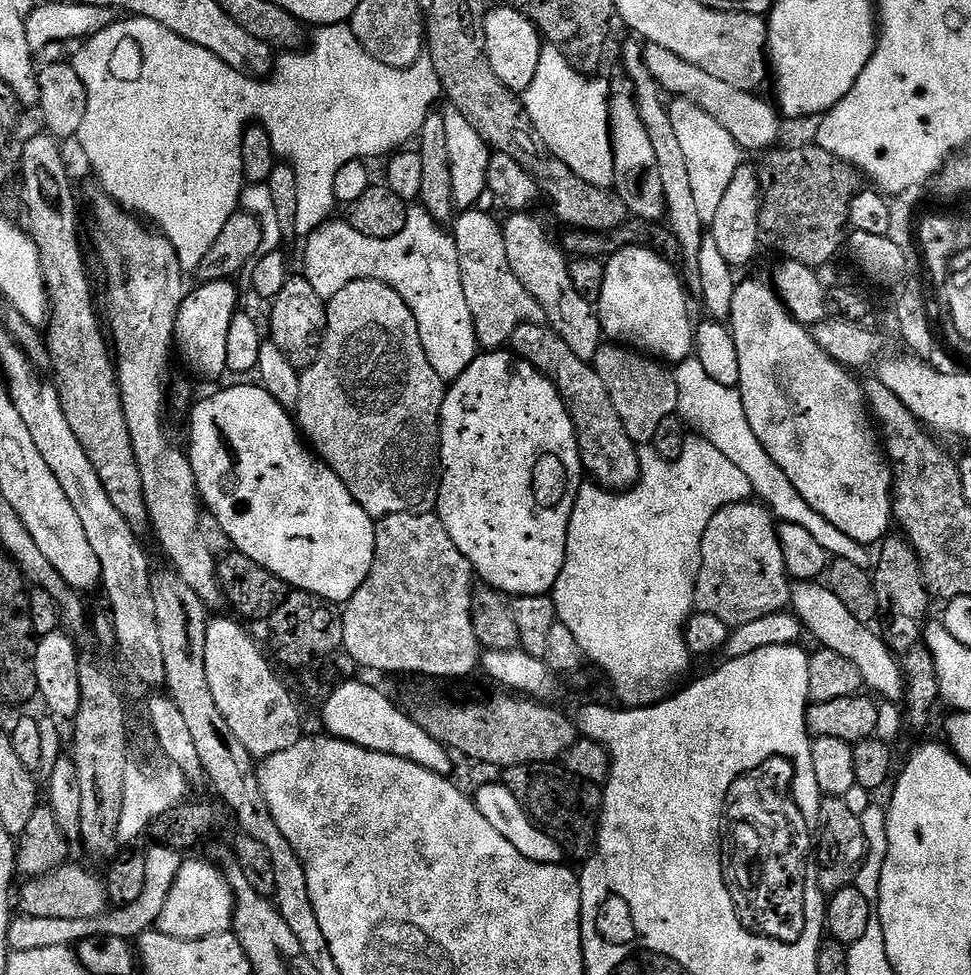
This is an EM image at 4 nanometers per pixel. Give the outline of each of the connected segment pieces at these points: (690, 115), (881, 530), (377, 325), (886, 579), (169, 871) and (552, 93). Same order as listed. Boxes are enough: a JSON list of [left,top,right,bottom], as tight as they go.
[[674,103,742,226],[730,280,894,546],[294,280,446,522],[872,534,930,654],[8,846,182,952],[522,43,614,188]]

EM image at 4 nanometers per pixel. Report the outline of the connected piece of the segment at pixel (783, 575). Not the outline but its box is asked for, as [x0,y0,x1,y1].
[695,502,792,626]

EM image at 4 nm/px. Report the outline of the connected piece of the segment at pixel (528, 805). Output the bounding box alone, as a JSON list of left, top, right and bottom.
[502,764,601,858]

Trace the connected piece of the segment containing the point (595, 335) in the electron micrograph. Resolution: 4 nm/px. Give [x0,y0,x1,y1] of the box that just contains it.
[503,212,602,362]

